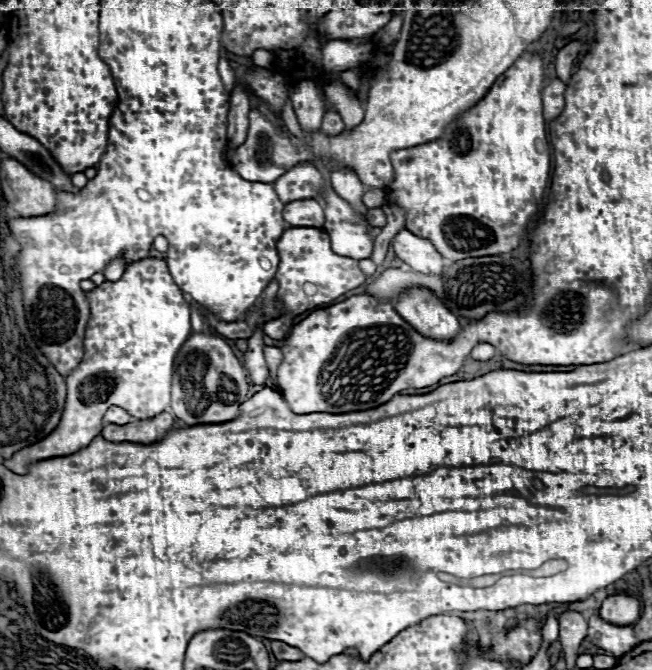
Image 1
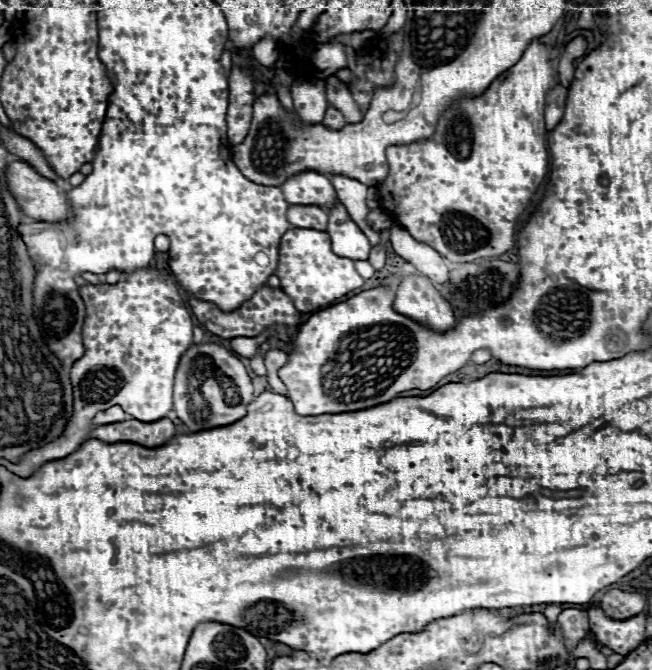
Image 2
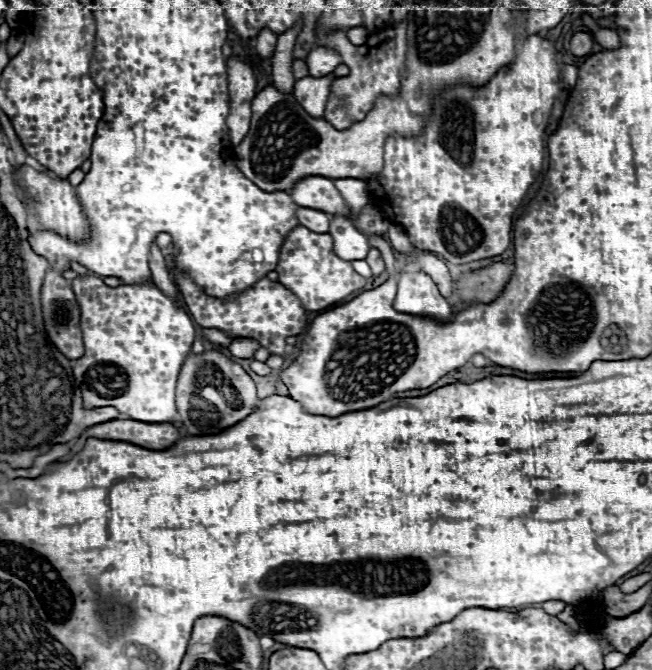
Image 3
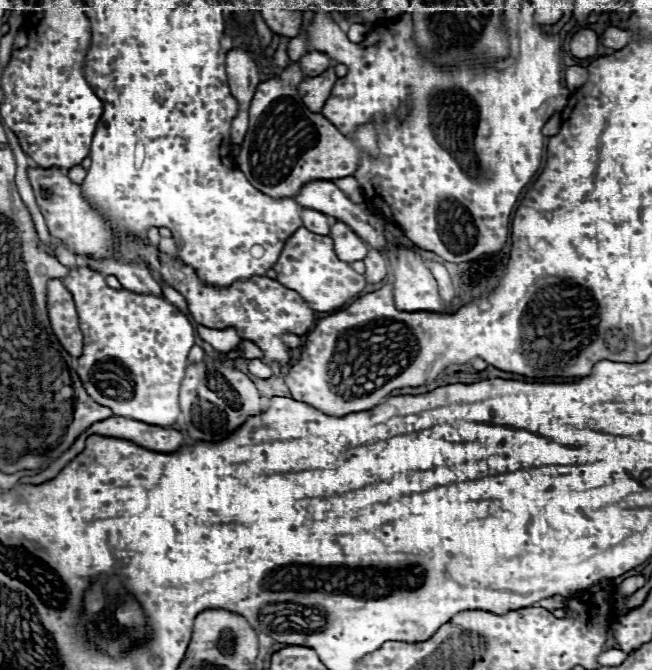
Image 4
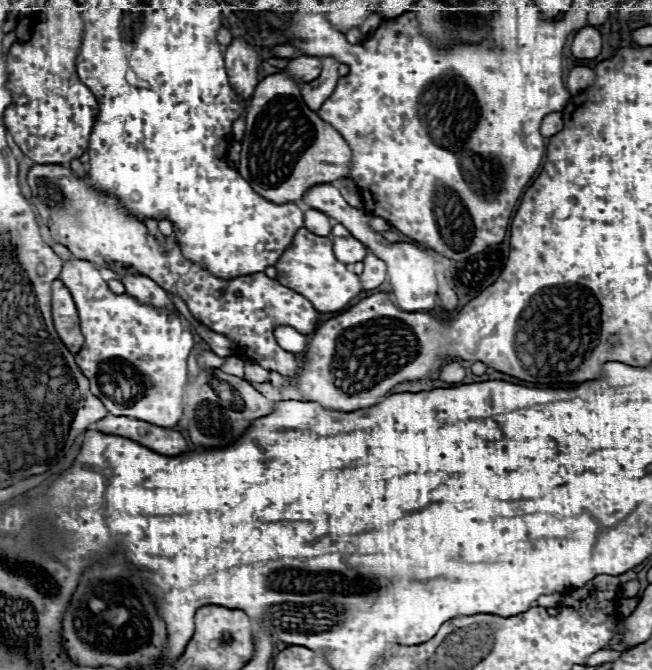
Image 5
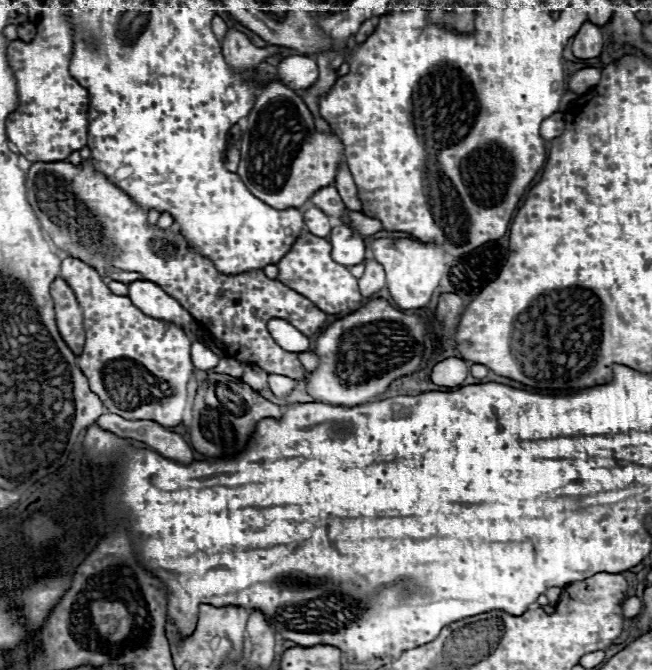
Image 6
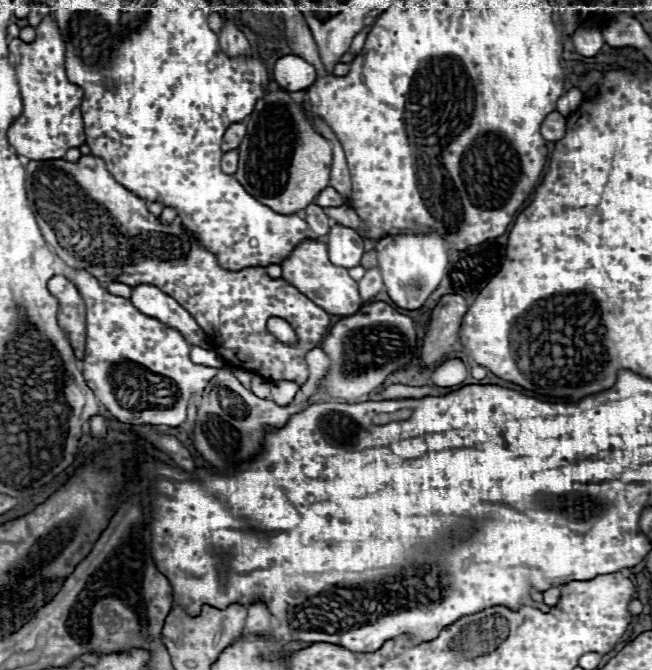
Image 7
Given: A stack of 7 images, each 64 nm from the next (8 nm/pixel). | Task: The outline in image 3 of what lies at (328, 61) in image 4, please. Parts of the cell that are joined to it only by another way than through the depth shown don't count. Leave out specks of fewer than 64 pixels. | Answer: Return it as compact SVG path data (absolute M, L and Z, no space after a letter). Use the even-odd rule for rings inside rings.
M316 46L306 56L306 64L308 64L310 76L322 78L322 76L334 72L334 68L342 64L342 56L336 50L330 50L330 48L324 48L324 46Z

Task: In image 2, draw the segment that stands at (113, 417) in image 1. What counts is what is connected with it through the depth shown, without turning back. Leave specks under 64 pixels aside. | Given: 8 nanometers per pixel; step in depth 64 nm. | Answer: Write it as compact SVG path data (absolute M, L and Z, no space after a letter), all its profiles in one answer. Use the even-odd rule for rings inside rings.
M112 406L108 410L104 410L102 414L96 414L94 418L94 424L100 426L100 424L112 424L112 422L124 422L124 420L130 420L132 416L128 416L120 406Z

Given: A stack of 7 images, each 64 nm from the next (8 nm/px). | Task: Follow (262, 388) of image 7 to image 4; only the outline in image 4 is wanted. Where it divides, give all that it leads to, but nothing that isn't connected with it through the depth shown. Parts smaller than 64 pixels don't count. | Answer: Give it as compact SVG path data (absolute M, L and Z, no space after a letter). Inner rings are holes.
M250 362L248 364L248 370L256 378L270 378L272 376L272 368L268 364L264 364L264 362Z

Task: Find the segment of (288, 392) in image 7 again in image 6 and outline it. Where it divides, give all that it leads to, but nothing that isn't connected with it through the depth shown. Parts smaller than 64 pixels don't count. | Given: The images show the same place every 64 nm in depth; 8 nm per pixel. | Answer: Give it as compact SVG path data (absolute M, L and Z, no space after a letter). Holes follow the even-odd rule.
M272 374L272 376L268 378L268 384L270 384L270 390L272 390L274 394L278 394L278 396L288 394L288 390L292 390L292 380L286 378L286 376L276 376L276 374Z

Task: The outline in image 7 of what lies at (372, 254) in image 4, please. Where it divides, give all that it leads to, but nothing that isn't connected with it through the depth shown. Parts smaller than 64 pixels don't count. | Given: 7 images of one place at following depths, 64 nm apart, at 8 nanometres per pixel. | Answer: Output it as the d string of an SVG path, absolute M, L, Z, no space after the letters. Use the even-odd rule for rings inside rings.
M368 268L364 278L358 282L360 284L360 296L364 302L372 300L380 290L384 290L384 280L380 274L380 268Z

